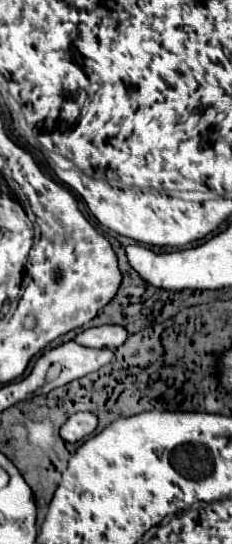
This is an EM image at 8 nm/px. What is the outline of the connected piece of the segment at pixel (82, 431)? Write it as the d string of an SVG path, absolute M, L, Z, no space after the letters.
M74 413L60 427L60 437L62 437L64 443L78 443L84 437L92 435L96 425L98 425L96 415L92 415L92 413Z

